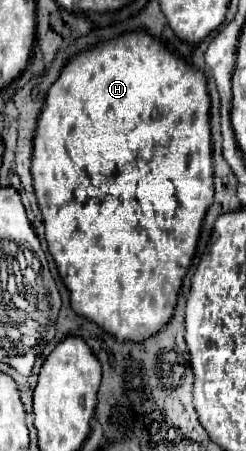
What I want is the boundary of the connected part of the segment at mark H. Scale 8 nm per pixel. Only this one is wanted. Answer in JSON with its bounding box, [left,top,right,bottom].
[31,32,213,342]

